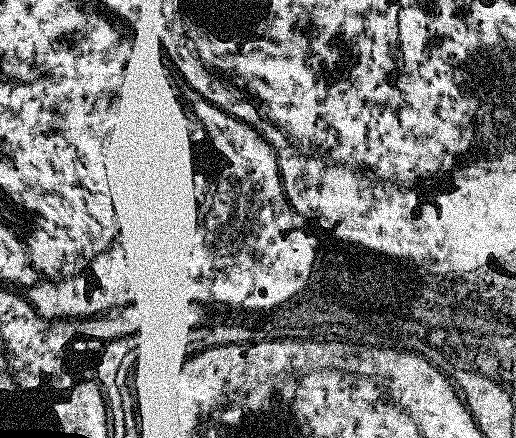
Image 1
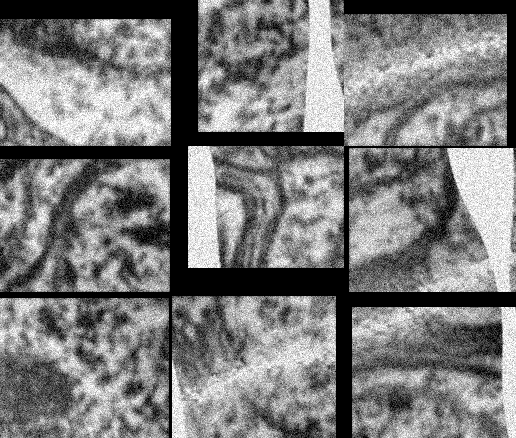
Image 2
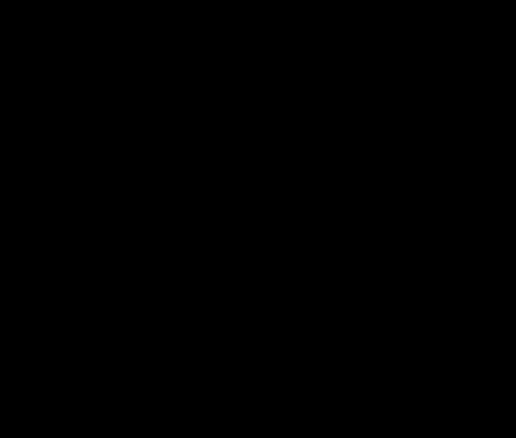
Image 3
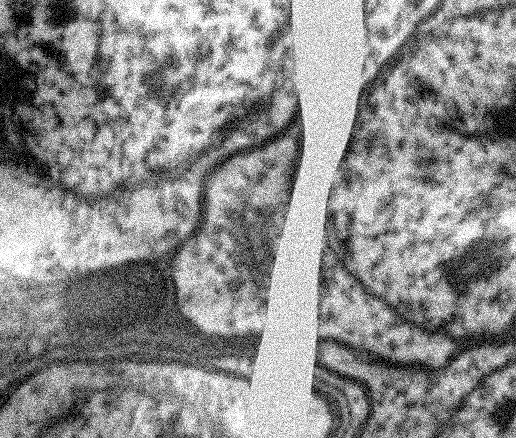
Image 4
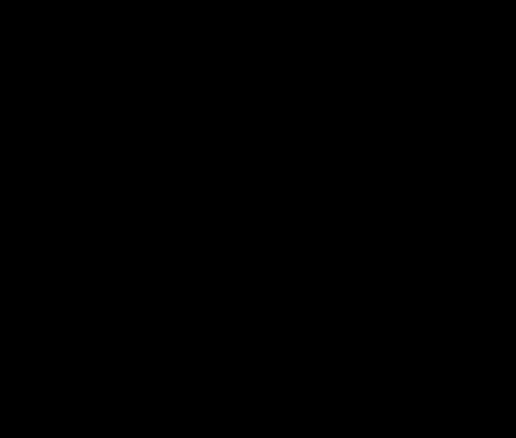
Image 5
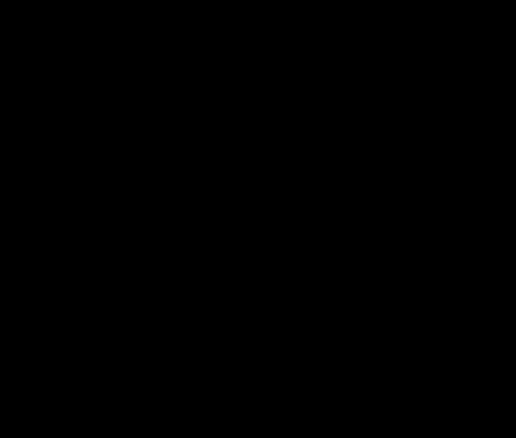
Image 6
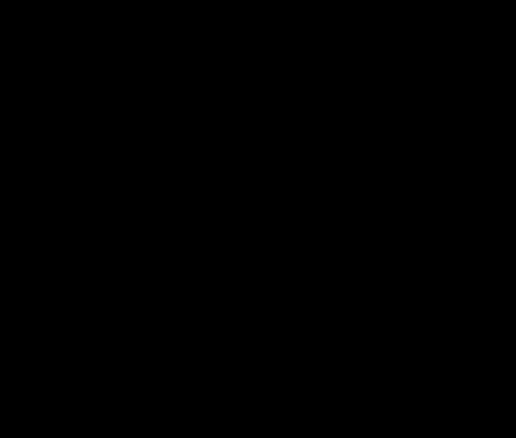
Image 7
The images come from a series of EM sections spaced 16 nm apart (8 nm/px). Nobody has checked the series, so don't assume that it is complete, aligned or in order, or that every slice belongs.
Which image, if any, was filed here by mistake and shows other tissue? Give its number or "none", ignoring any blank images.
none

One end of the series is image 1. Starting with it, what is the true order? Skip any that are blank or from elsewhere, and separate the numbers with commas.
1, 4, 2

